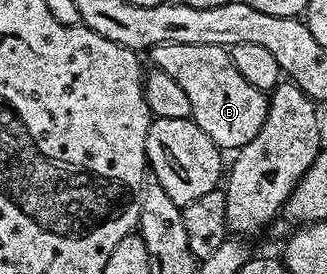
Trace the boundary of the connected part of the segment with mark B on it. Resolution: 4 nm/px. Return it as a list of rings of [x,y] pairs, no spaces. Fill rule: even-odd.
[[[157,44],[149,49],[148,56],[157,71],[166,72],[168,78],[173,78],[180,90],[184,90],[190,119],[200,126],[200,130],[204,130],[204,134],[208,134],[208,138],[212,138],[218,148],[237,150],[260,134],[260,126],[264,126],[270,105],[267,93],[256,90],[252,82],[247,82],[240,75],[227,49],[220,46]]]

